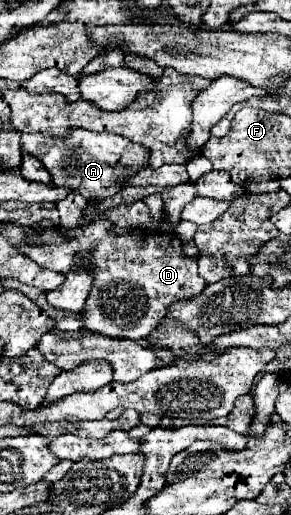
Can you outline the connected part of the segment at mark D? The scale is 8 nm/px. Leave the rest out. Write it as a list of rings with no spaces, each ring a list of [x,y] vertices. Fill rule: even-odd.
[[[98,219],[74,229],[42,229],[34,231],[34,239],[28,235],[16,243],[38,265],[58,271],[62,275],[88,271],[94,275],[94,289],[88,295],[82,311],[82,323],[90,331],[102,335],[144,341],[166,315],[172,301],[190,299],[202,293],[206,281],[198,275],[196,259],[184,255],[182,241],[176,233],[130,229],[118,233],[106,219]]]

